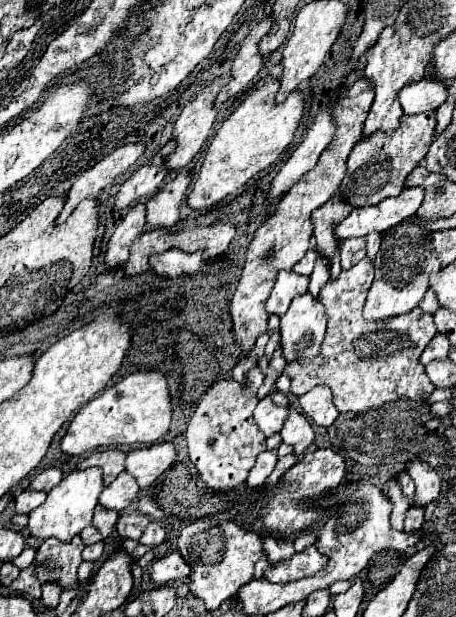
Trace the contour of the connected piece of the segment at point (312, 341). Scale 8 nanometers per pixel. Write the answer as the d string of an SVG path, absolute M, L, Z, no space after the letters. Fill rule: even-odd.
M310 292L294 298L290 310L280 318L282 350L288 362L314 358L326 332L326 312L322 302Z

